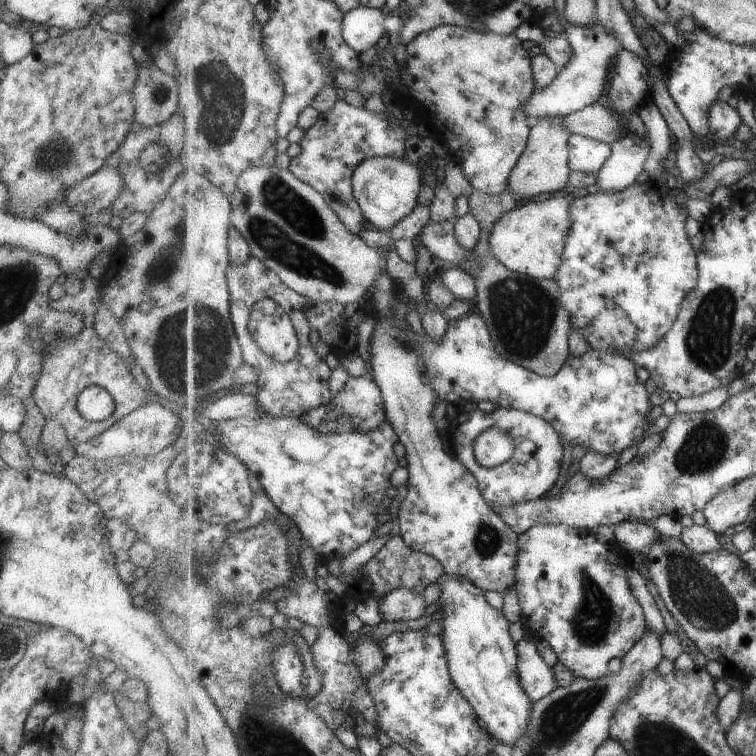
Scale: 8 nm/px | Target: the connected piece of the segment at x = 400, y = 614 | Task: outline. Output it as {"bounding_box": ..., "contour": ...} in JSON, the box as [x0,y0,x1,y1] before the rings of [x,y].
{"bounding_box":[379,587,427,621],"contour":[[[401,587],[388,592],[379,601],[379,614],[383,621],[415,620],[425,614],[427,602],[422,594]]]}

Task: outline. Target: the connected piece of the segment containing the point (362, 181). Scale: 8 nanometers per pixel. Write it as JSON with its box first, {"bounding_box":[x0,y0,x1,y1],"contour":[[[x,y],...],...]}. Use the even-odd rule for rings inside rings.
{"bounding_box":[354,157,424,234],"contour":[[[369,157],[361,162],[354,173],[354,193],[364,210],[366,220],[388,234],[403,216],[415,210],[421,189],[424,188],[421,174],[423,170],[417,163],[408,162],[405,158]]]}

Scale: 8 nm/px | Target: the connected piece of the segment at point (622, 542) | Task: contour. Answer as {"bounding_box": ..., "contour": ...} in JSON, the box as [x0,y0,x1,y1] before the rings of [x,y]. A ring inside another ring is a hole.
{"bounding_box":[612,520,660,553],"contour":[[[635,520],[623,521],[612,527],[616,544],[627,552],[643,553],[660,539],[660,534],[650,524],[641,524]]]}

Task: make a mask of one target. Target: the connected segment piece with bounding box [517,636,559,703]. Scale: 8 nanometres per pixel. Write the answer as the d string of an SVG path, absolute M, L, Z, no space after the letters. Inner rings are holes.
M523 636L517 643L520 656L517 671L520 672L520 681L524 686L524 691L534 703L553 693L559 686L553 667L547 666L547 662L537 650L535 641L536 639L531 636Z

